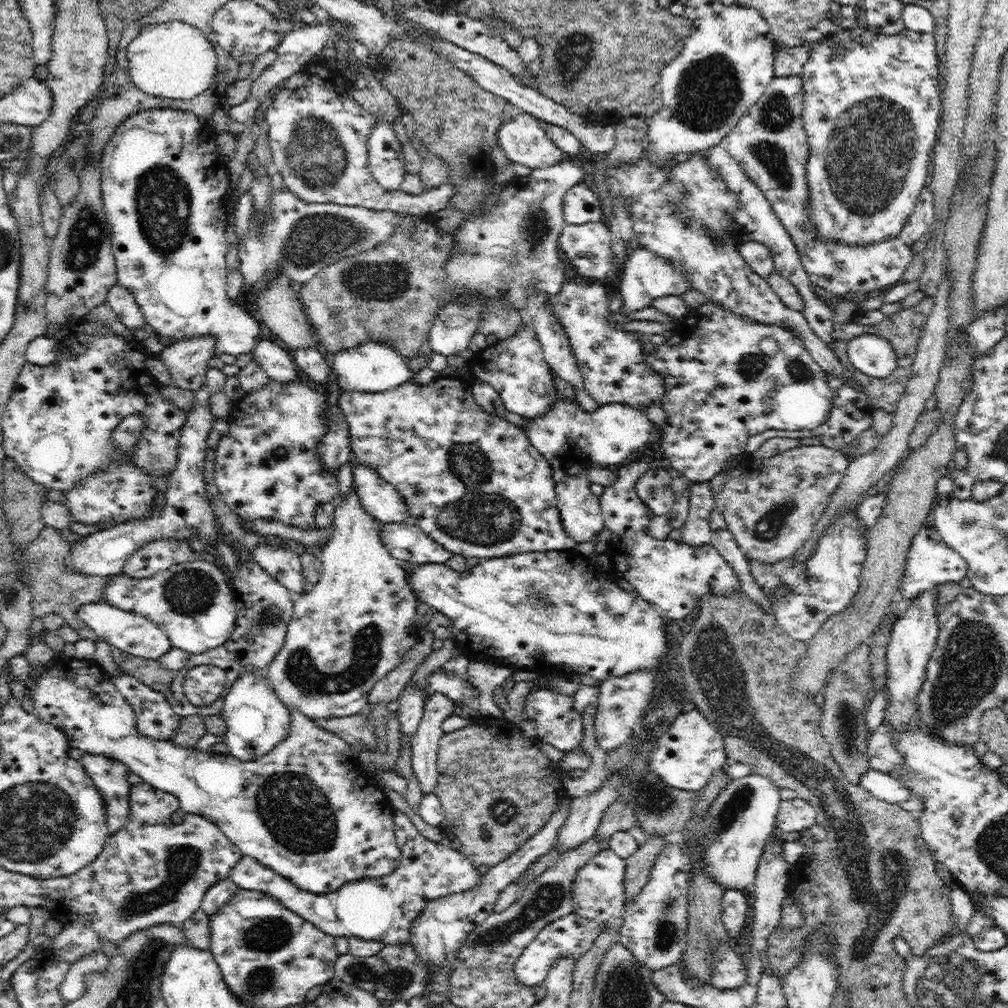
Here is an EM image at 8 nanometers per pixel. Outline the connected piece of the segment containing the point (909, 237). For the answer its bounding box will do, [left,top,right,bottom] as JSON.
[899,186,934,247]

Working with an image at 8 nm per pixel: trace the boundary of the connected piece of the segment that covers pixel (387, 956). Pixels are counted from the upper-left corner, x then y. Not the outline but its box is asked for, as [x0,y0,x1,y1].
[334,941,428,1000]

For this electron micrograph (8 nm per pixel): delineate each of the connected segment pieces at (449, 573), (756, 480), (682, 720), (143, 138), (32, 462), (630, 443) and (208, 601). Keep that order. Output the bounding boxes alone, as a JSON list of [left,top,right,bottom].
[[406,548,668,682],[715,445,850,564],[649,709,727,793],[101,110,262,357],[1,332,187,494],[522,396,656,547],[103,560,237,654]]

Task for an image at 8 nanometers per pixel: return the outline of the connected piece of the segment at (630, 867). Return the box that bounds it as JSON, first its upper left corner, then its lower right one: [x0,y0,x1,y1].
[625,836,666,905]

